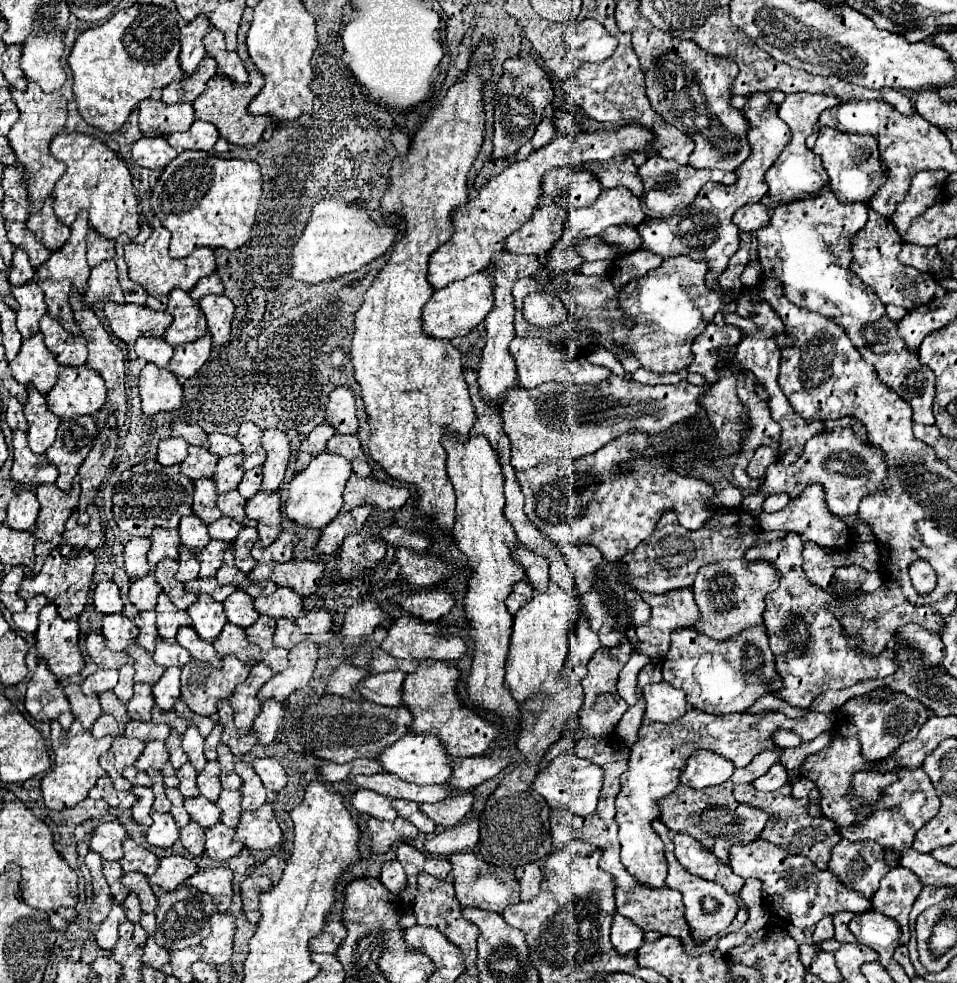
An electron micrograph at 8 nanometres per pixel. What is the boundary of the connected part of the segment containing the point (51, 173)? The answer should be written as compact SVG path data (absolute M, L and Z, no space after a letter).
M28 82L24 92L20 92L16 88L10 88L10 90L12 90L12 98L20 110L20 118L10 128L8 140L16 152L18 162L24 164L28 170L28 194L30 194L32 206L40 208L42 202L52 194L56 180L64 174L64 164L60 160L56 162L56 158L50 156L48 146L50 146L50 140L54 138L54 134L64 130L66 116L68 116L66 98L60 92L50 92L50 94L40 92L40 88L36 88L36 84L32 84L32 82Z

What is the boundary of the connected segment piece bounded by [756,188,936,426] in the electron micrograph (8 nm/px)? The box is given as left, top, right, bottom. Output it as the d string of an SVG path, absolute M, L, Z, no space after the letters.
M828 188L798 202L778 204L768 226L756 232L762 278L776 280L782 286L784 296L798 308L820 312L822 316L830 316L834 324L844 326L846 336L854 342L862 358L876 368L880 380L912 406L912 420L932 426L936 422L932 414L936 396L932 370L920 364L918 354L908 352L906 344L896 334L896 324L886 316L886 310L872 288L862 284L850 270L852 236L864 228L866 220L866 204L840 202Z

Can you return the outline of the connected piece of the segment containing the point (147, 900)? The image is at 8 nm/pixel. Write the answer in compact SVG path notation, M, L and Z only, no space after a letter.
M128 872L122 876L122 884L128 886L134 894L138 894L140 902L142 902L142 912L154 912L156 910L156 896L148 884L148 876L144 876L142 872Z

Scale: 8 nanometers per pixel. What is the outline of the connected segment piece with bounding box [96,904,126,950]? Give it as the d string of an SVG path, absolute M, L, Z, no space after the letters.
M114 904L110 910L110 916L100 924L100 930L96 932L96 942L104 950L112 950L116 940L118 940L118 926L126 920L124 916L124 906Z

